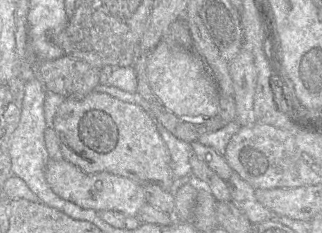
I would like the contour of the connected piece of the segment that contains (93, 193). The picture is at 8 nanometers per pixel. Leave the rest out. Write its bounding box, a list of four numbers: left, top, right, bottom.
[45,159,146,216]

